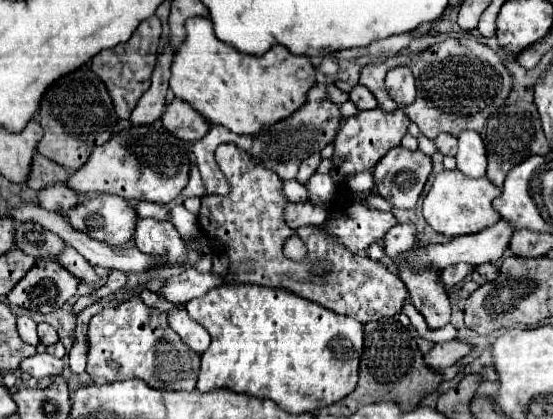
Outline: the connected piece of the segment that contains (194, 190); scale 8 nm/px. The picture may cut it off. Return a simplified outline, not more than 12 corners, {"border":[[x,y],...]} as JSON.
{"border":[[190,165],[188,185],[182,197],[202,197],[204,185],[196,165]]}

